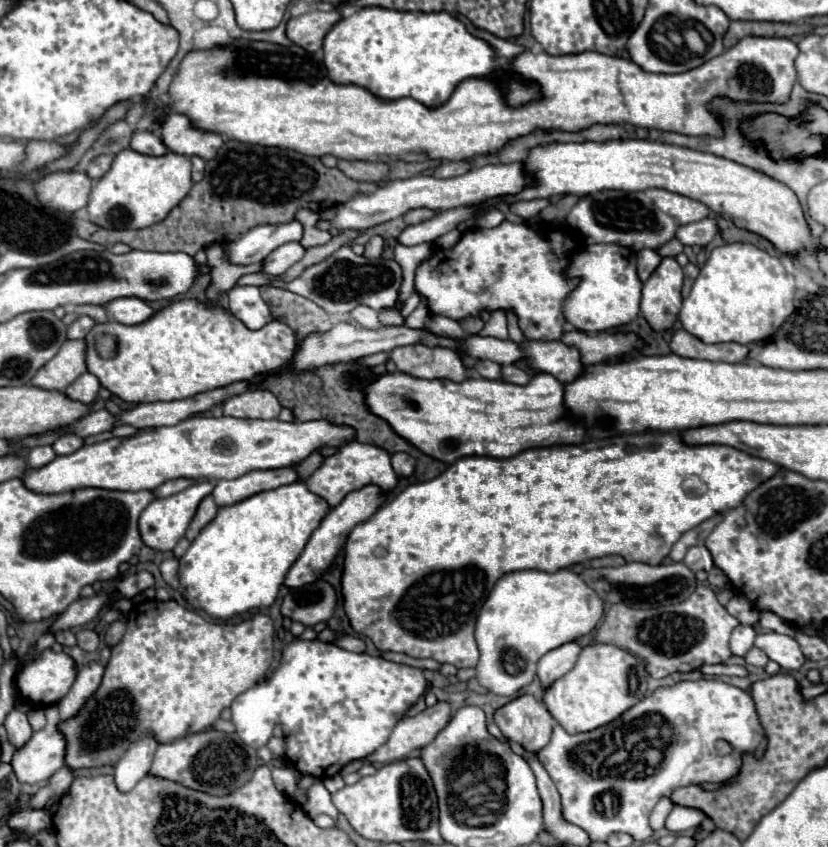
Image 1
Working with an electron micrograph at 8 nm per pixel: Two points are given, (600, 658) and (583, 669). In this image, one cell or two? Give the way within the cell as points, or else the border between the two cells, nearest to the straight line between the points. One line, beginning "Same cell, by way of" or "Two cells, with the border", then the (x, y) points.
Same cell, by way of (594, 667)

